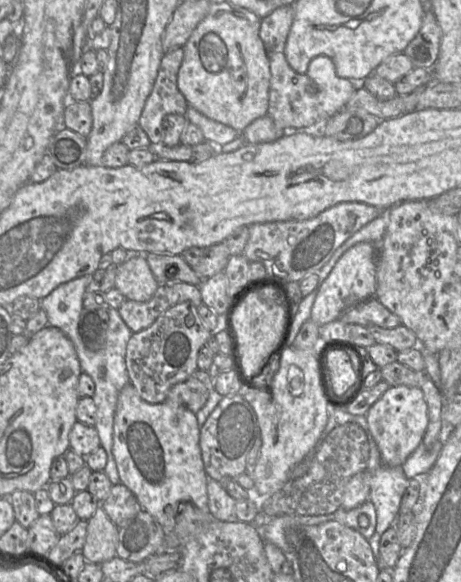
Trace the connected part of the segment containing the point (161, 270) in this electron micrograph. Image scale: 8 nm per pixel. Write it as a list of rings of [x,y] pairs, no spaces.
[[[157,253],[143,255],[146,255],[148,265],[159,286],[185,282],[200,287],[202,280],[196,275],[193,268],[186,263],[181,255]]]

